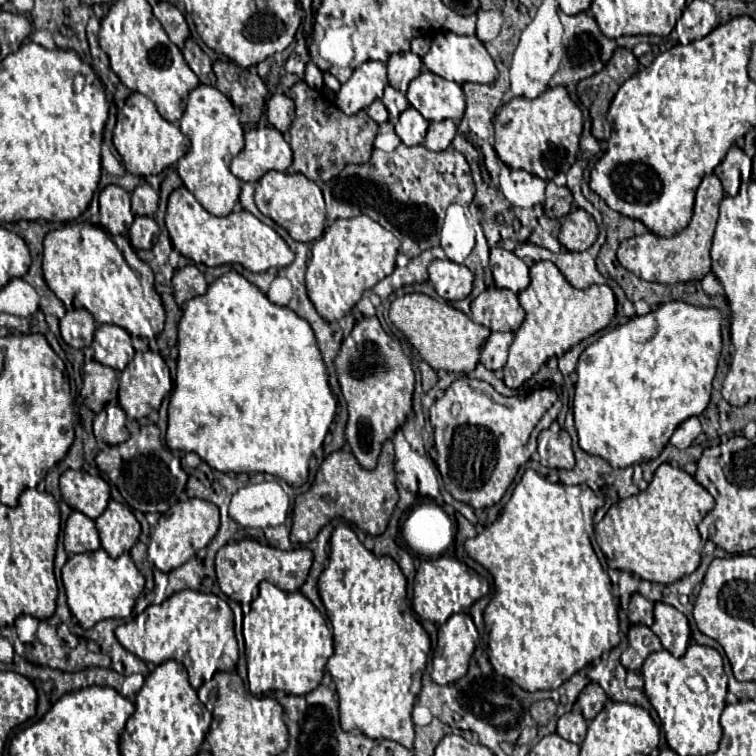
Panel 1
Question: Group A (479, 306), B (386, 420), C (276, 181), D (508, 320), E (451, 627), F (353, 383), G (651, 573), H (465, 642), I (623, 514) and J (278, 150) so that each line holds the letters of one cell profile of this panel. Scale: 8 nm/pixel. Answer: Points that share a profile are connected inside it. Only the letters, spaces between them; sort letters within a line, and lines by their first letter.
A D
B F
C
E H
G I
J

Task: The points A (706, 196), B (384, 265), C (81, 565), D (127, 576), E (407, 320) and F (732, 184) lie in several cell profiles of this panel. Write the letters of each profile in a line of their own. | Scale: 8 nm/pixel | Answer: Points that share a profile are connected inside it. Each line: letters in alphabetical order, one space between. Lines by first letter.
A
B
C D
E
F

